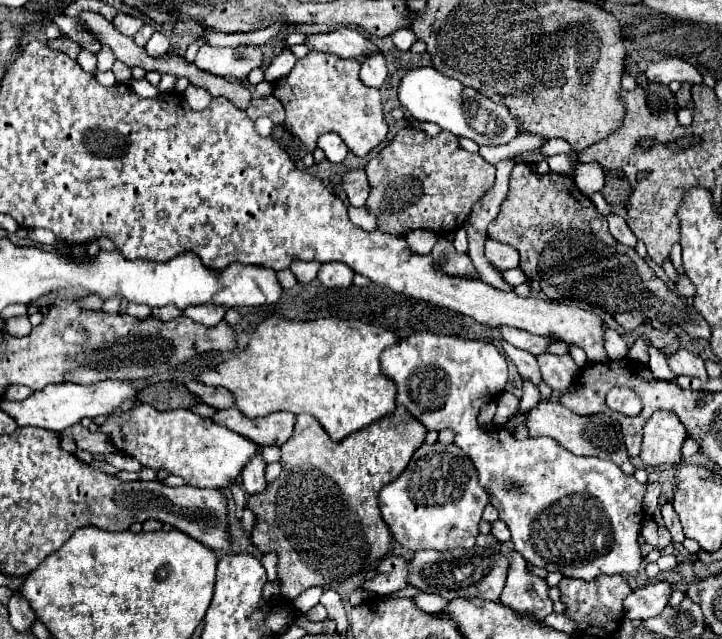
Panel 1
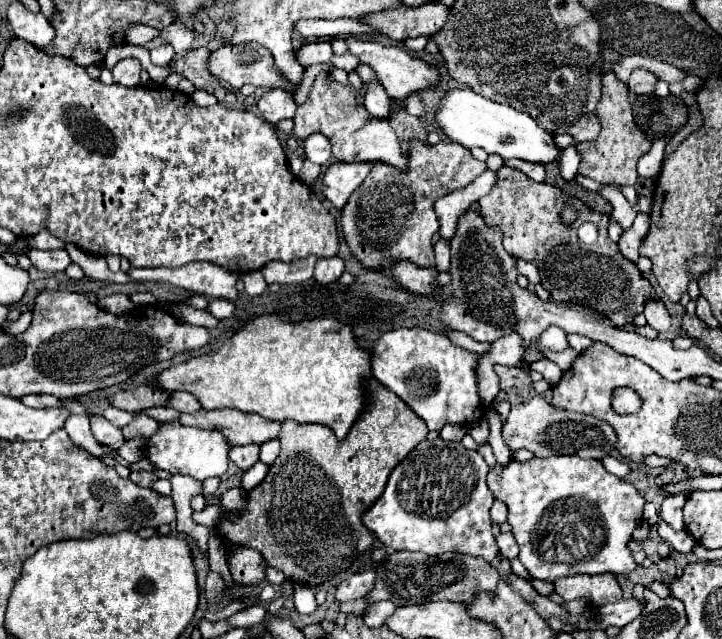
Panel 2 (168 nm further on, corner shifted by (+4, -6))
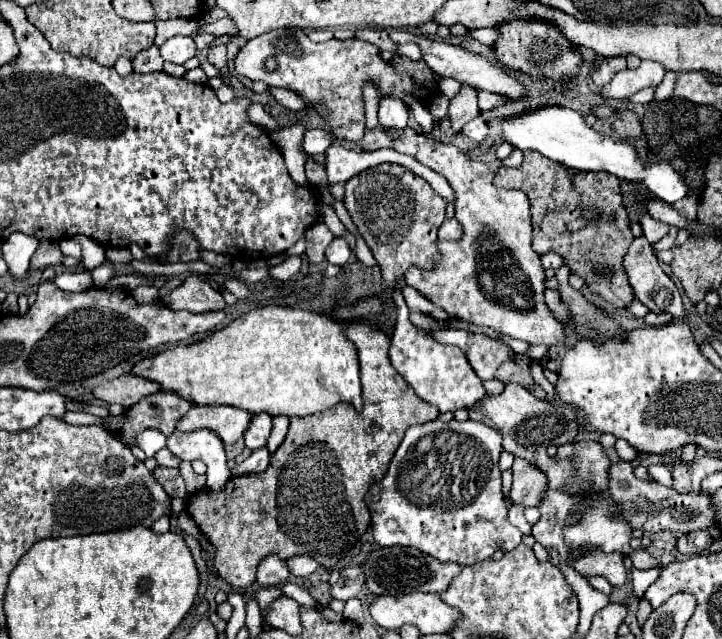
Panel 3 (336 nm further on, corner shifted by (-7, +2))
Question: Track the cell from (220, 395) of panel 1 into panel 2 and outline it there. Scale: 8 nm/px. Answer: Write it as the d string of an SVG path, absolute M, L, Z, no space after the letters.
M172 392L168 406L180 410L180 412L198 412L202 406L198 402L196 396L192 396L190 392Z

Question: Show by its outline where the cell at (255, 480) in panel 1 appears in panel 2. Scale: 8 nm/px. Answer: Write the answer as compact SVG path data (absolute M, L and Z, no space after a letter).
M256 444L234 446L234 448L230 450L230 460L232 460L242 472L246 472L252 464L258 462L258 452L260 452L260 446L256 446Z

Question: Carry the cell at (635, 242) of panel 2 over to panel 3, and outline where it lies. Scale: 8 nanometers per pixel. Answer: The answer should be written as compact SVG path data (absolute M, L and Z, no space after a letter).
M635 238L633 244L629 246L629 252L623 260L623 268L627 272L627 278L629 278L629 284L635 292L635 298L645 304L651 312L659 314L659 312L669 312L673 314L675 318L683 318L685 316L685 310L683 310L683 302L681 302L681 294L675 286L675 282L663 272L663 268L659 266L655 254L651 252L651 246L647 242L647 238Z

